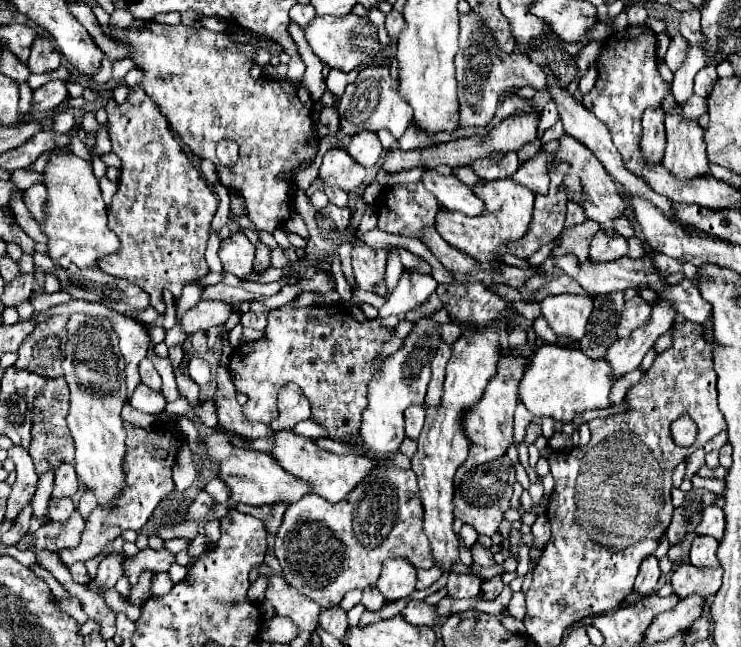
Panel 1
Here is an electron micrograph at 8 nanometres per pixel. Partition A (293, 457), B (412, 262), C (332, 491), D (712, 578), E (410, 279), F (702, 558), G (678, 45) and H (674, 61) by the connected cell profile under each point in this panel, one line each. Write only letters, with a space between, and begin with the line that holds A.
A C
B
D
E
F
G H

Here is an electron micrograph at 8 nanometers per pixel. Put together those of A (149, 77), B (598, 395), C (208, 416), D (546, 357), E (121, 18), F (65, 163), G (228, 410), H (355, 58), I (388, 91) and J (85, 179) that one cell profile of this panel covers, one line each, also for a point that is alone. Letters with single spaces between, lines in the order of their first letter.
A
B D
C
E
F J
G
H
I

